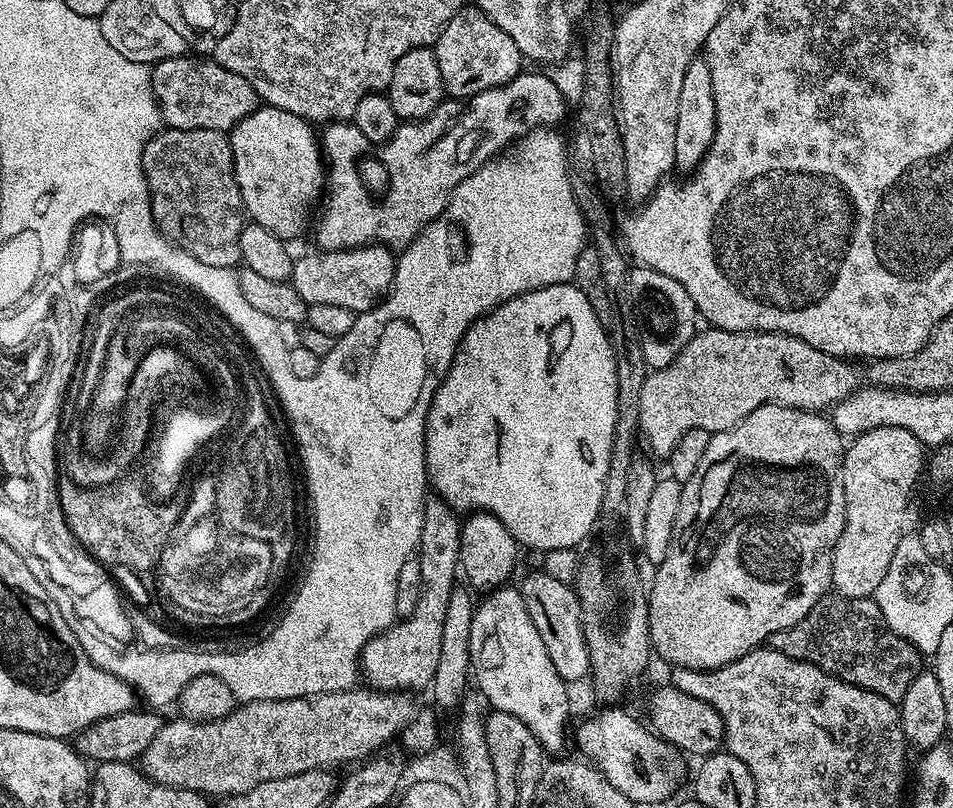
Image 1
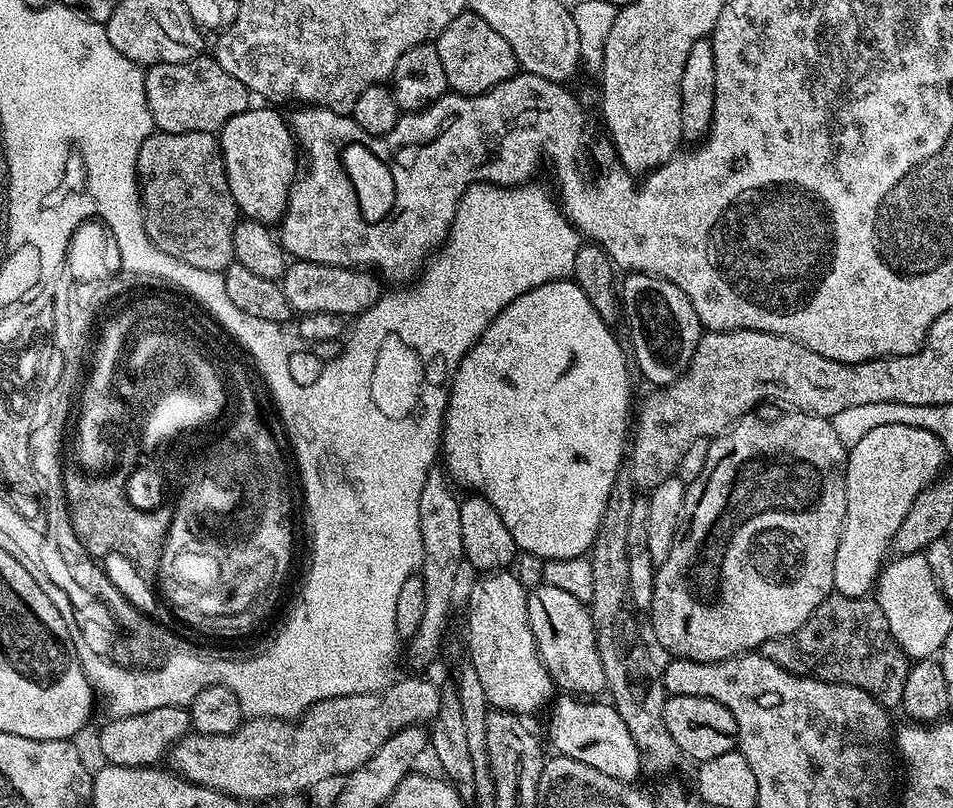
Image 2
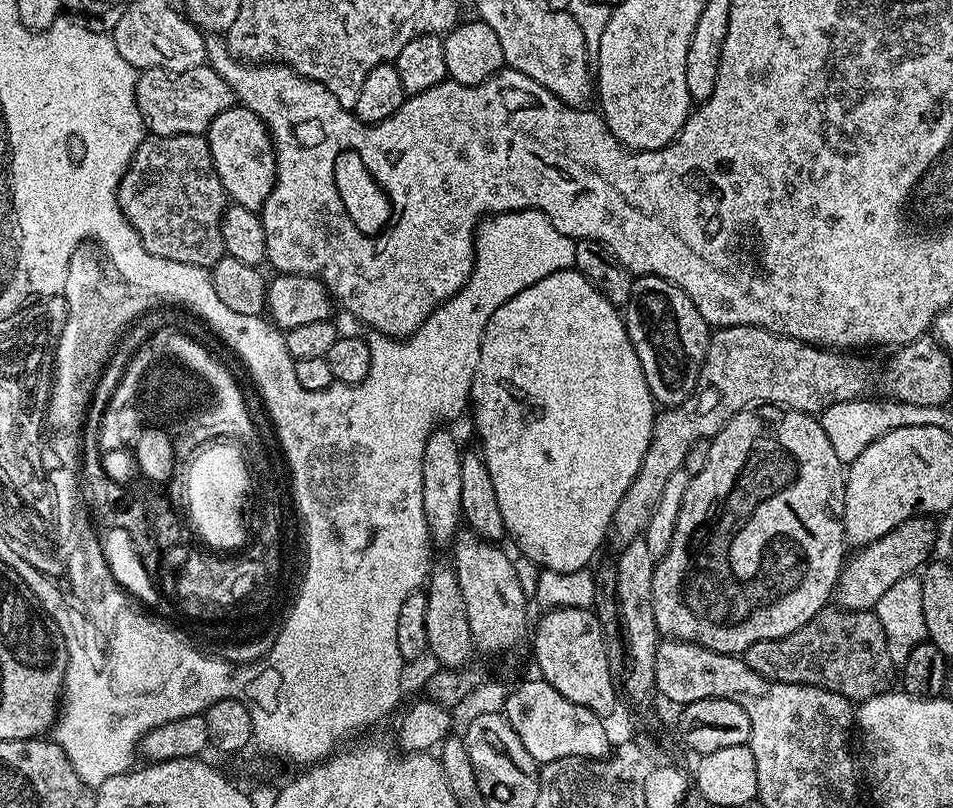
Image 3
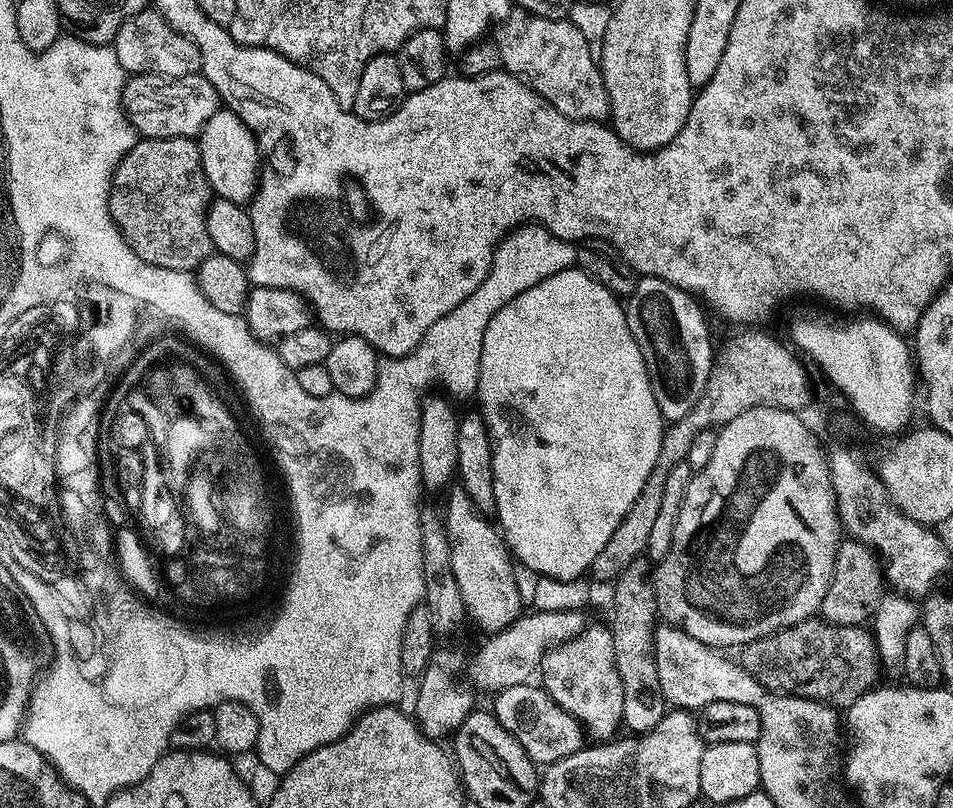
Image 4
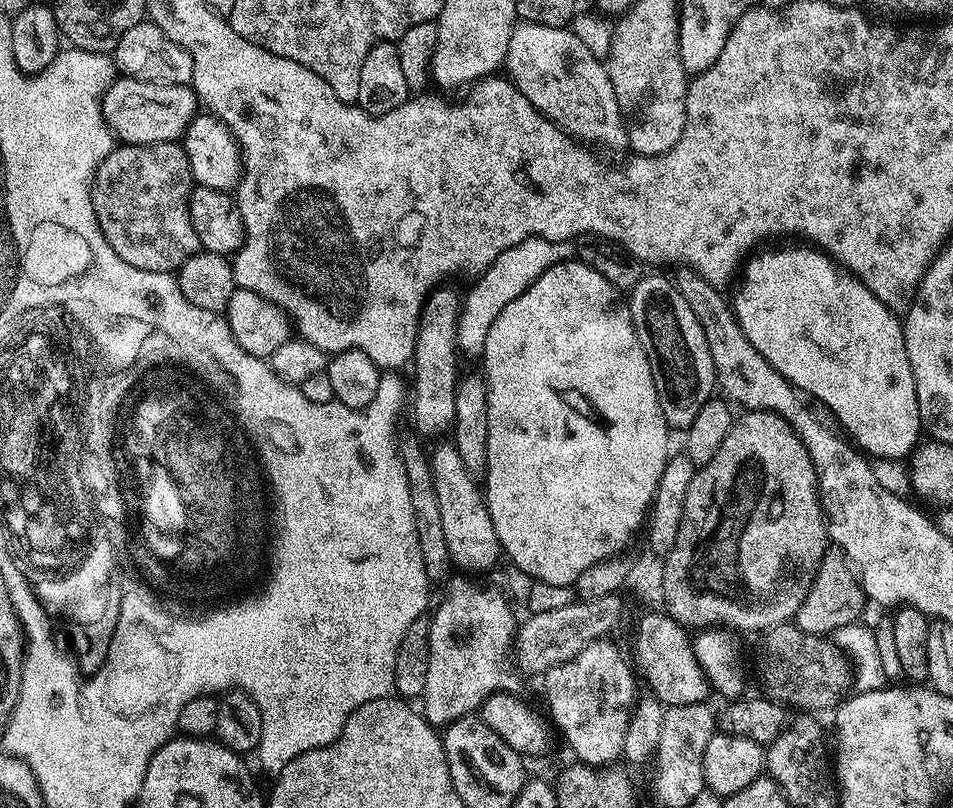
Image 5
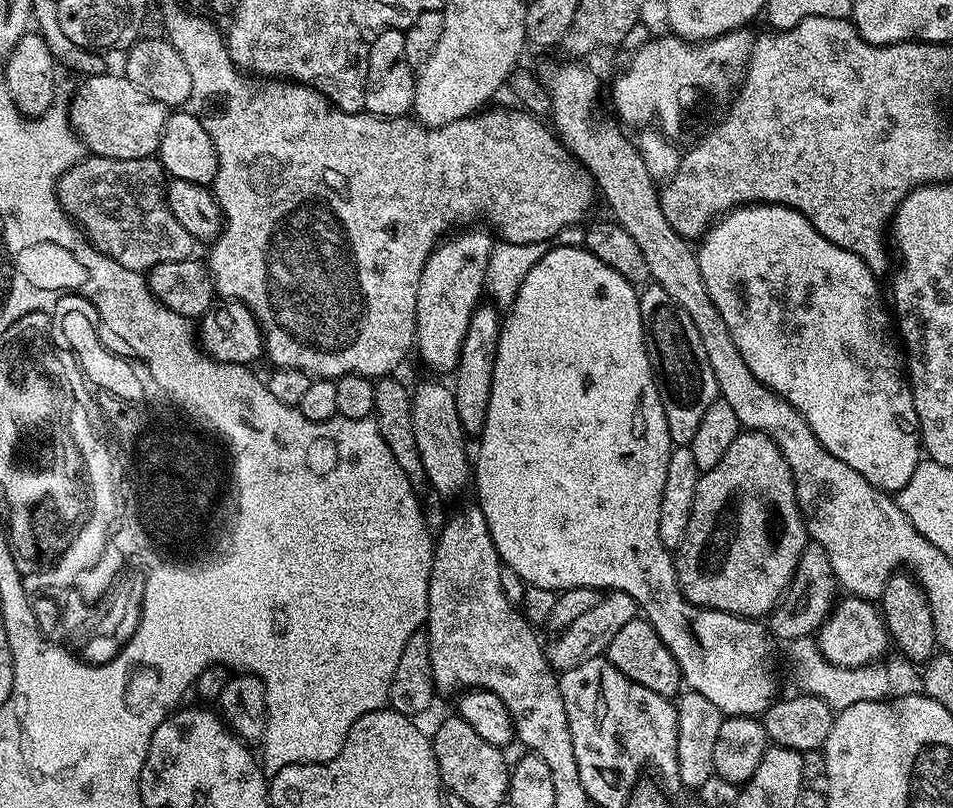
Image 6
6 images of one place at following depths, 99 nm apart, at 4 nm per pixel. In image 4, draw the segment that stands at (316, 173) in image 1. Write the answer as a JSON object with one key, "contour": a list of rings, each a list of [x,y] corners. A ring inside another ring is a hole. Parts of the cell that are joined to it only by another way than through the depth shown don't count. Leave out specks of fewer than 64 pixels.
{"contour":[[[221,107],[200,131],[198,143],[209,189],[219,199],[247,205],[256,192],[262,167],[262,149],[256,145],[256,135],[242,122],[242,118],[238,118],[238,114]]]}

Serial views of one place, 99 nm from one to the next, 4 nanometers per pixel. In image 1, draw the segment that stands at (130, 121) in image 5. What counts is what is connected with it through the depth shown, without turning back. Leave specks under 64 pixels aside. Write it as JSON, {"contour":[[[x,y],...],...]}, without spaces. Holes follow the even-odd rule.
{"contour":[[[197,54],[175,56],[159,60],[151,65],[152,89],[160,107],[160,119],[167,127],[178,130],[218,130],[231,133],[242,118],[246,118],[258,106],[254,86],[226,70],[214,58],[203,60]]]}

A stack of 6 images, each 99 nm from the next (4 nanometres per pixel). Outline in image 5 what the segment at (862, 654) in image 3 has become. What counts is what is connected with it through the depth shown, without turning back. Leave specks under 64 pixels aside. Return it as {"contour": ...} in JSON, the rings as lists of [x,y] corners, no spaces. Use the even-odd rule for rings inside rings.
{"contour":[[[789,622],[767,629],[762,639],[764,661],[760,664],[760,676],[771,699],[785,706],[797,704],[800,708],[829,710],[835,709],[845,699],[850,688],[850,666],[825,637],[806,634],[795,623]]]}

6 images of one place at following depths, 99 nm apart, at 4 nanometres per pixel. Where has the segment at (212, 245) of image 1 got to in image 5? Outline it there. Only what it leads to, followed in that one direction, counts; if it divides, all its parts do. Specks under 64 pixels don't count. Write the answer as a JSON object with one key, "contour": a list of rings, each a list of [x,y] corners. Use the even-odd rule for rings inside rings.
{"contour":[[[179,143],[123,144],[112,152],[96,168],[90,181],[92,205],[98,226],[106,242],[130,266],[138,270],[175,273],[194,253],[201,251],[198,234],[194,234],[194,222],[190,218],[188,197],[194,187],[190,162]]]}

